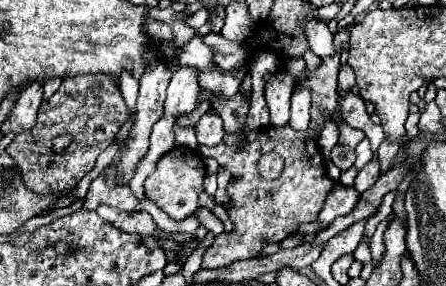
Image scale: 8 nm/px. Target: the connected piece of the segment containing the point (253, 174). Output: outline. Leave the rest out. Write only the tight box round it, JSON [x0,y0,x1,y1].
[197,28,350,268]

